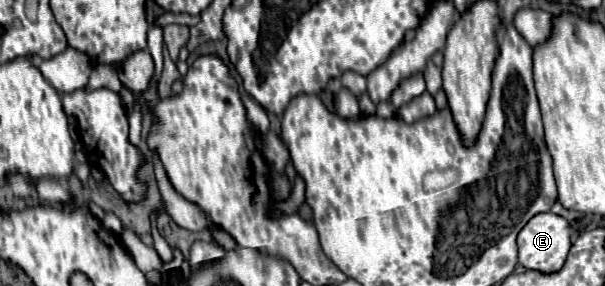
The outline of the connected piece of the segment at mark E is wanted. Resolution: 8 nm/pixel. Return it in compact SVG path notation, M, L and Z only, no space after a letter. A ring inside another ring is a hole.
M553 212L535 214L517 236L519 264L529 270L561 270L571 248L569 222Z

